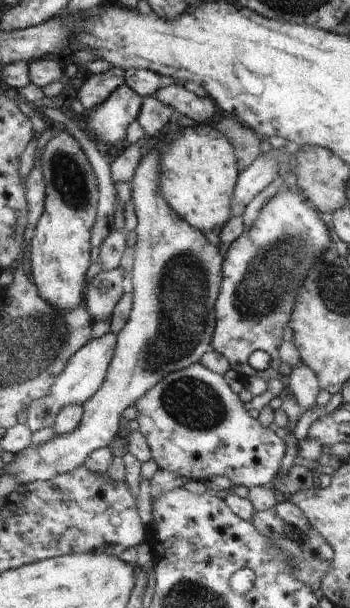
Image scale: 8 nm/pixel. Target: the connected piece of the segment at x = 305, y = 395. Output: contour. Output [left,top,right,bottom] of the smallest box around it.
[288,364,322,410]

